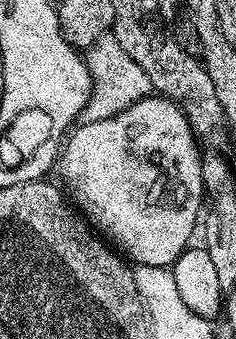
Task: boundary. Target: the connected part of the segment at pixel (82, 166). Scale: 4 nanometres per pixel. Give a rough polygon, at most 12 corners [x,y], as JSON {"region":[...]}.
{"region":[[179,106],[79,125],[57,173],[128,262],[167,269],[205,205]]}

